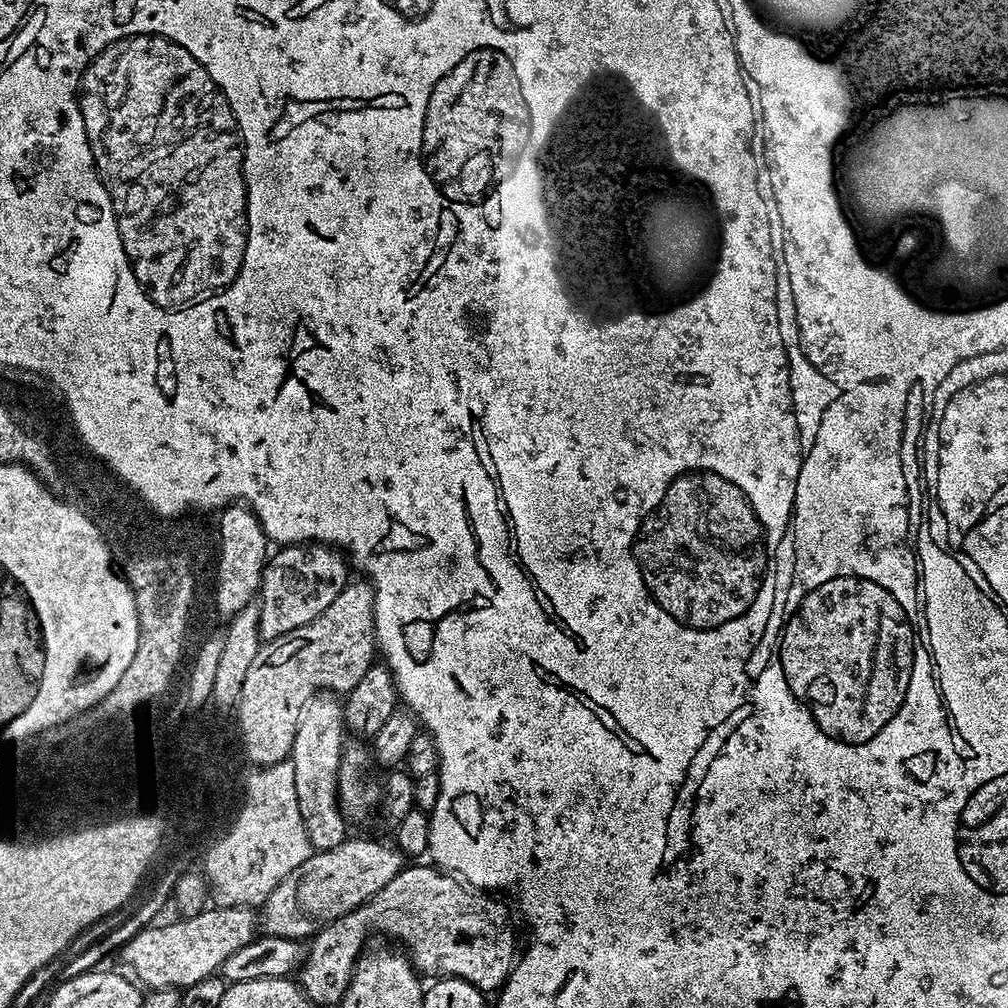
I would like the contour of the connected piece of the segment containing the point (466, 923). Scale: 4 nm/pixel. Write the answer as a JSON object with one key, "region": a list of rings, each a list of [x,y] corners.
{"region":[[[424,862],[401,868],[378,894],[311,937],[298,983],[313,1005],[339,1005],[371,932],[400,936],[413,968],[425,977],[464,979],[485,994],[495,993],[505,984],[518,959],[516,932],[507,906],[495,895],[475,889],[455,875],[420,863]]]}

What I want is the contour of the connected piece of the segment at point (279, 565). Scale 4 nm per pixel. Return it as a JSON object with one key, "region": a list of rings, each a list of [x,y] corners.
{"region":[[[290,544],[273,551],[269,555],[268,562],[264,566],[262,582],[258,591],[258,605],[260,607],[260,617],[258,618],[258,630],[260,631],[261,641],[279,641],[292,635],[294,630],[314,622],[322,610],[342,594],[345,584],[349,583],[350,564],[347,559],[337,549],[327,544]]]}

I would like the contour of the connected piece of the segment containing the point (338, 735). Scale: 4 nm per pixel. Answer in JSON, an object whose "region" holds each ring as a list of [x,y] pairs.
{"region":[[[332,694],[313,696],[300,715],[290,759],[294,762],[294,790],[298,794],[298,810],[315,851],[337,848],[348,834],[347,821],[336,795],[340,753],[346,744],[344,736],[346,729],[341,701]]]}

